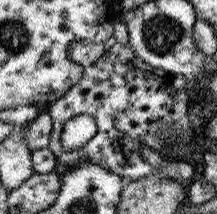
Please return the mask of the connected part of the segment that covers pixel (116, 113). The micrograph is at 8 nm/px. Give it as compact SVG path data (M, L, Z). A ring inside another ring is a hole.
M110 38L100 44L92 41L76 41L71 50L72 59L85 70L82 82L73 86L51 107L55 118L50 148L59 158L63 169L75 168L80 161L99 162L108 170L117 172L126 182L154 174L156 168L142 156L142 144L147 144L170 160L171 152L163 141L163 132L169 128L187 144L195 138L192 120L188 117L190 99L189 82L184 75L158 69L144 61L132 50L132 44L122 44L118 38ZM80 115L92 115L99 124L99 133L78 150L66 150L63 136L70 120Z

